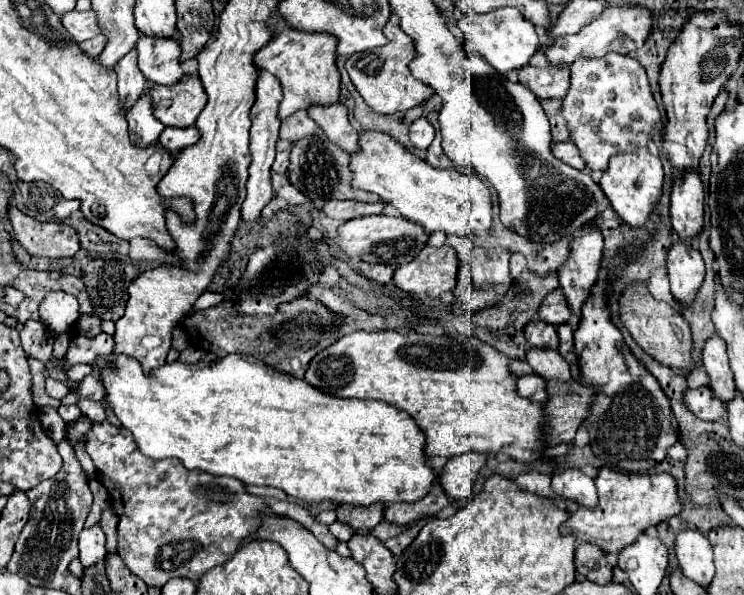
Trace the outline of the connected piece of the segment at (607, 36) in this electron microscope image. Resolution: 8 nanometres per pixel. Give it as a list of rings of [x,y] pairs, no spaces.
[[[608,2],[600,18],[592,20],[576,36],[558,38],[550,48],[546,48],[546,58],[552,66],[562,66],[562,62],[570,66],[578,56],[600,58],[600,56],[606,56],[608,52],[628,54],[632,50],[642,48],[650,32],[652,32],[652,10],[650,8],[638,6],[632,2]]]

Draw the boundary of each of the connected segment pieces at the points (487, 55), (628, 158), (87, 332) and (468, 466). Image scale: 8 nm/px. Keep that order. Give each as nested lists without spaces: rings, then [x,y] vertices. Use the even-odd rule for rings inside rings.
[[[500,8],[500,10],[492,10],[492,12],[484,12],[484,14],[468,12],[468,14],[460,16],[456,26],[464,34],[464,50],[474,52],[480,58],[484,58],[500,74],[526,66],[528,60],[534,56],[534,52],[540,46],[534,26],[516,8]]]
[[[648,148],[620,154],[616,158],[610,158],[608,170],[602,174],[600,188],[608,196],[612,208],[616,214],[628,224],[628,226],[642,226],[654,212],[658,198],[662,194],[662,182],[664,182],[664,170],[660,156],[652,154]]]
[[[81,315],[77,321],[78,335],[88,338],[94,337],[101,332],[101,319],[93,315]]]
[[[466,452],[452,456],[446,462],[446,468],[440,472],[440,486],[450,500],[468,500],[472,494],[472,484],[486,464],[486,454]],[[446,470],[446,472],[444,472]]]

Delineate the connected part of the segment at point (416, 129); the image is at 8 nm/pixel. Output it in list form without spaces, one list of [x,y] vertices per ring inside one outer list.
[[[418,118],[410,126],[410,142],[418,148],[428,148],[434,140],[434,126],[428,122],[428,118]]]

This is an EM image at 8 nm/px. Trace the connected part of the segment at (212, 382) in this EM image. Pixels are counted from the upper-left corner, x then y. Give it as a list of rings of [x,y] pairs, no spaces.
[[[230,354],[226,358],[220,358],[212,364],[182,364],[182,362],[174,362],[174,364],[164,364],[162,368],[154,370],[150,376],[144,376],[140,364],[134,358],[128,356],[118,356],[116,362],[112,362],[112,366],[108,370],[102,372],[102,382],[104,382],[104,390],[106,390],[106,398],[112,406],[112,410],[116,412],[120,424],[124,428],[128,428],[140,448],[140,452],[148,458],[154,460],[162,460],[162,458],[178,458],[188,470],[204,470],[216,476],[232,476],[242,480],[244,484],[254,484],[254,486],[274,486],[284,490],[288,496],[304,500],[304,502],[332,502],[334,506],[338,504],[352,504],[352,506],[370,506],[376,502],[382,502],[384,506],[392,504],[392,502],[418,502],[420,498],[424,498],[424,494],[428,494],[430,484],[434,482],[434,470],[426,460],[424,454],[424,446],[426,446],[426,438],[424,432],[416,426],[416,422],[400,408],[388,404],[388,402],[378,402],[378,400],[348,400],[348,398],[336,398],[330,394],[324,394],[322,390],[316,390],[312,384],[308,384],[306,380],[300,380],[296,376],[278,372],[278,370],[270,370],[264,362],[260,362],[258,358],[252,356],[242,356],[242,354]]]

